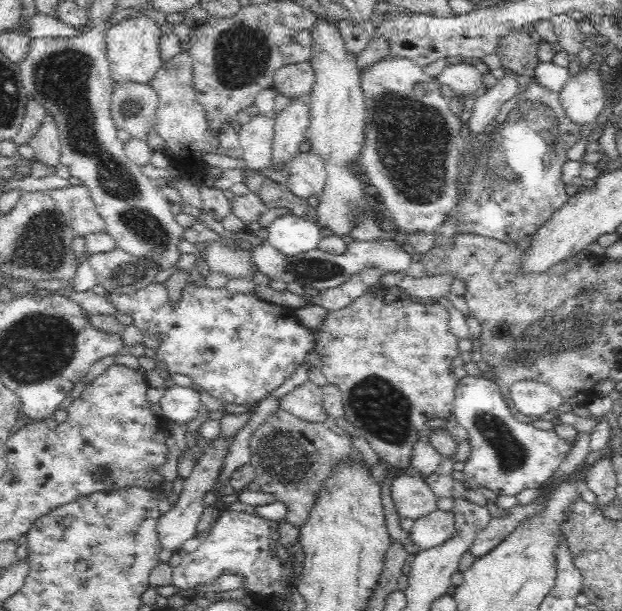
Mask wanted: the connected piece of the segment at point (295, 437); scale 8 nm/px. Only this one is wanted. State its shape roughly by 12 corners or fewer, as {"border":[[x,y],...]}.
{"border":[[278,410],[249,441],[255,483],[300,529],[336,463],[360,452]]}

